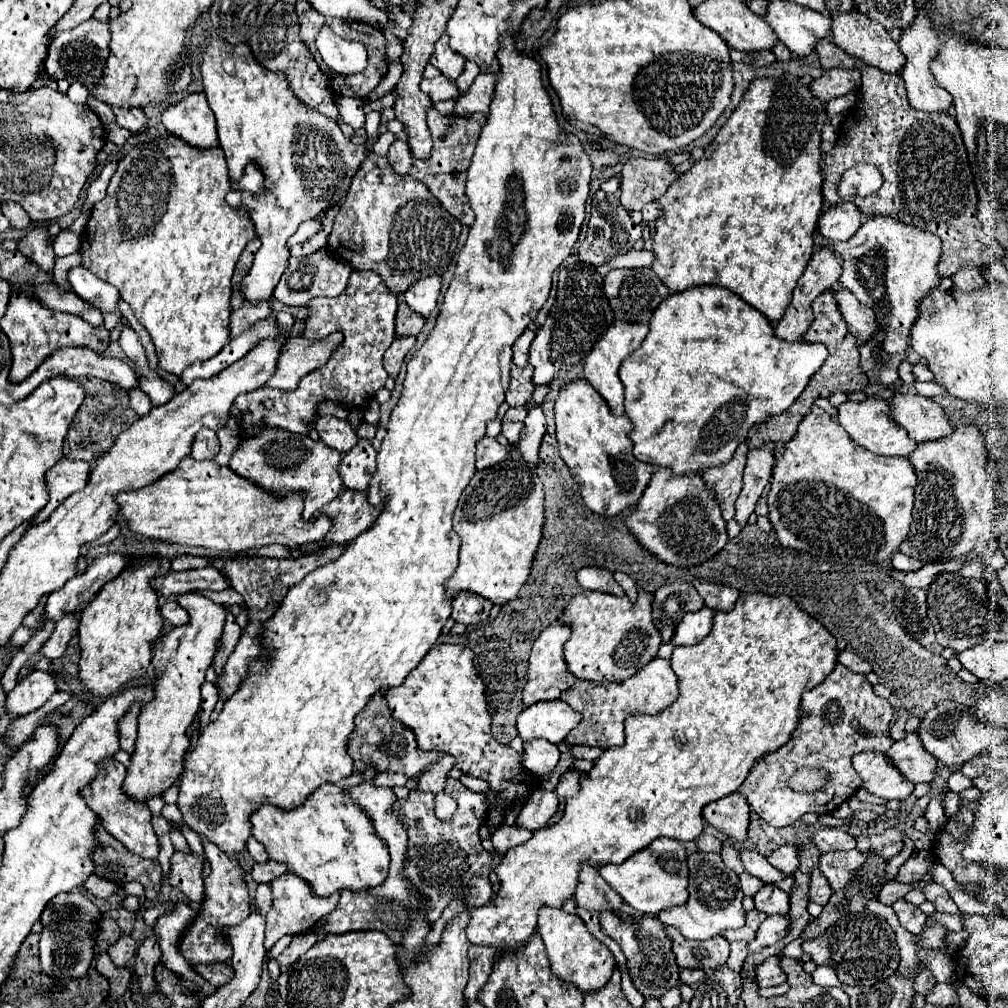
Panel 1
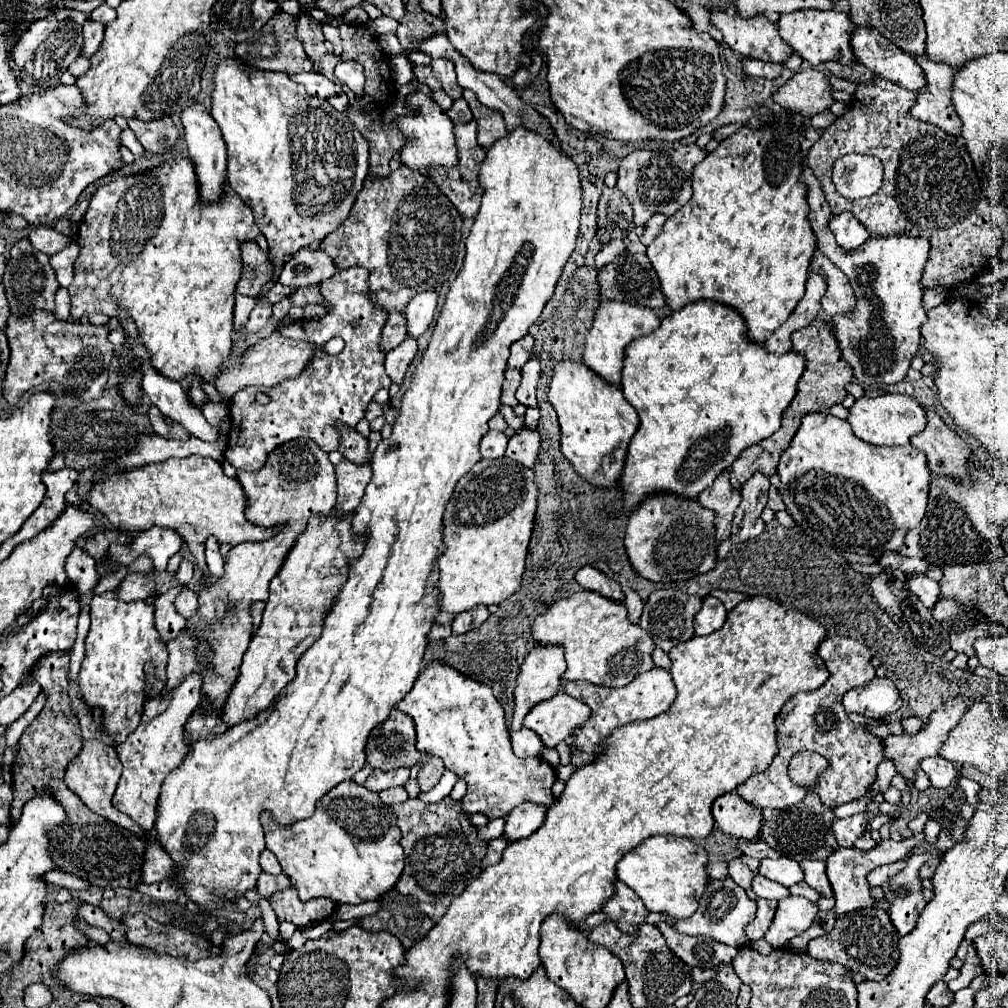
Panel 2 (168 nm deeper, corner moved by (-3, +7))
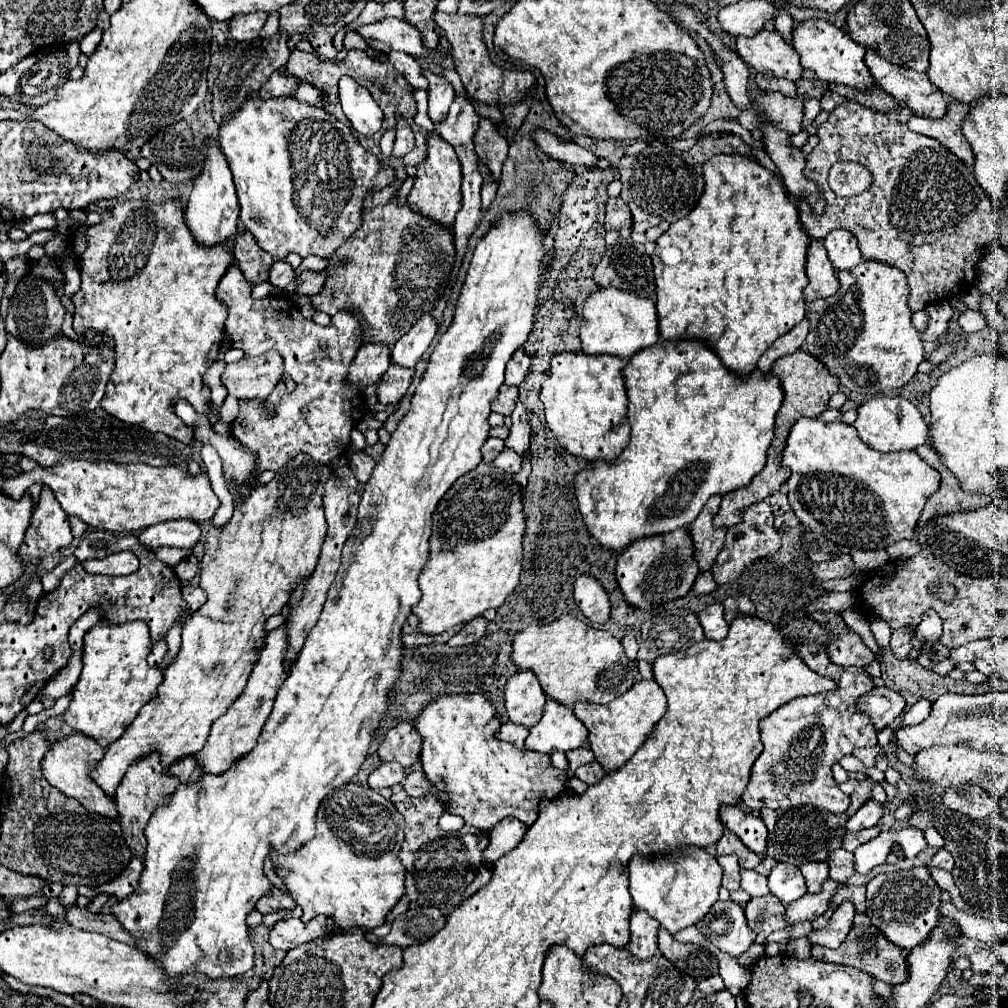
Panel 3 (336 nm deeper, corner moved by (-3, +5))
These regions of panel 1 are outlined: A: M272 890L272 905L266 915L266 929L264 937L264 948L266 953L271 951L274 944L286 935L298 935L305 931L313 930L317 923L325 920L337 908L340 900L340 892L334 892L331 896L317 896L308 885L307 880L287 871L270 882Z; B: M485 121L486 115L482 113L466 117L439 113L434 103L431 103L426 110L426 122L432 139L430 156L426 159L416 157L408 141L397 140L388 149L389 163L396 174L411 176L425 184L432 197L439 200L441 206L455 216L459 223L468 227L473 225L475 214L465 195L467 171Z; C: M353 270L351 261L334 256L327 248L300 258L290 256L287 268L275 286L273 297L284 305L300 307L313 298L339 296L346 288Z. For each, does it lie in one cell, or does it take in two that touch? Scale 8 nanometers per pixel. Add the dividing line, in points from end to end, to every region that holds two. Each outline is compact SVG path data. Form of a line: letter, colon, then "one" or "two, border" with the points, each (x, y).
A: one
B: one
C: one

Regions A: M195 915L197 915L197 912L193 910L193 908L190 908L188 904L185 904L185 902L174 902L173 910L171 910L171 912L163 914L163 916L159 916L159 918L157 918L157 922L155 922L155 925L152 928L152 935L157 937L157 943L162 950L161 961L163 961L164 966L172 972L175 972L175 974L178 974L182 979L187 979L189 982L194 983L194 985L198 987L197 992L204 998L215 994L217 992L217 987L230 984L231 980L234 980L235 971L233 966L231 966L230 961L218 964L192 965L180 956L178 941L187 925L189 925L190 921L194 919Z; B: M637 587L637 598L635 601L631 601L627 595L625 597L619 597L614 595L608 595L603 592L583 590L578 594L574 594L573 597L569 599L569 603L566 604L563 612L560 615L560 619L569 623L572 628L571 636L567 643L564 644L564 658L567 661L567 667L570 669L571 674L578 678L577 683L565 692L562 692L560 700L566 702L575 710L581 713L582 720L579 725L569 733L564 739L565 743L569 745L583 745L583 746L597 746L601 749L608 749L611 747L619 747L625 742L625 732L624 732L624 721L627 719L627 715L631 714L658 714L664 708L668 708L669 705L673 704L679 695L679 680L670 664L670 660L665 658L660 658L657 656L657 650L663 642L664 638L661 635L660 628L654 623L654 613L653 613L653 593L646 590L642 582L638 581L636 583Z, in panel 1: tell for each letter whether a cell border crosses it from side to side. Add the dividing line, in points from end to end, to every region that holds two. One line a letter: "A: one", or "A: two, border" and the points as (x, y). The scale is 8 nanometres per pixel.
A: two, border (192, 965), (200, 975), (216, 987)
B: two, border (656, 657), (653, 657), (629, 677), (619, 681), (607, 680), (600, 682), (578, 679)

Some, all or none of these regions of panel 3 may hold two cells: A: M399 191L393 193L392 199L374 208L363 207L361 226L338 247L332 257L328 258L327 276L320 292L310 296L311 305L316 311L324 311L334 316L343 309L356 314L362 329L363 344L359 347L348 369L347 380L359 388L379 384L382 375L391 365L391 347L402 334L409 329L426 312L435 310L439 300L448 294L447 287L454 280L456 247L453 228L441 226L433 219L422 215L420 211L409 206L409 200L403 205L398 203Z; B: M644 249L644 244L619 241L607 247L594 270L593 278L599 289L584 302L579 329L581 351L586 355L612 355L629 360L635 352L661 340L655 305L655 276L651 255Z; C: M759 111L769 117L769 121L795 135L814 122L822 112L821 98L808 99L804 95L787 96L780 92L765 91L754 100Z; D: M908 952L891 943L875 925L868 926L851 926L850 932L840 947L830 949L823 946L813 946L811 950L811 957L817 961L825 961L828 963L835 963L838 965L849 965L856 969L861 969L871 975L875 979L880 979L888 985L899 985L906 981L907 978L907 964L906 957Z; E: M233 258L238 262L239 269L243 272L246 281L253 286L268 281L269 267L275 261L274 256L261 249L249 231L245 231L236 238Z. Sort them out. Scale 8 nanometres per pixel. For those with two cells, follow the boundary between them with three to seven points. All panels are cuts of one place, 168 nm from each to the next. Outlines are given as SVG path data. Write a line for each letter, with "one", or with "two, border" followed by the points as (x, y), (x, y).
A: two, border (363, 343), (382, 342), (390, 347)
B: two, border (599, 288), (611, 286), (654, 300)
C: two, border (808, 99), (802, 108), (801, 126), (803, 128)
D: one
E: one

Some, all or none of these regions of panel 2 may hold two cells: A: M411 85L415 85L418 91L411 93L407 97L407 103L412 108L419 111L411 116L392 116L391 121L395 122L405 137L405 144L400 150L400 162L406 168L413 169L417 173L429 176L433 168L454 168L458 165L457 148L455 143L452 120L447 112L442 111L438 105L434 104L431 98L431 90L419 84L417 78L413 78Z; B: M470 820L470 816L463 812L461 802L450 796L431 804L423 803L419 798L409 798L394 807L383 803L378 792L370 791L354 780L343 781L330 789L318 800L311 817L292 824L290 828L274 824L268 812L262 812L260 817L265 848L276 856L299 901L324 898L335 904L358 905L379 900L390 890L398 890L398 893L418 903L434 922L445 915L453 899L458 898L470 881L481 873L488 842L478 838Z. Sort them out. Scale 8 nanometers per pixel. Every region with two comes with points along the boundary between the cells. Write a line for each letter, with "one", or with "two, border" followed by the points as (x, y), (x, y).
A: one
B: two, border (394, 807), (404, 862), (401, 874), (394, 885), (395, 889)

